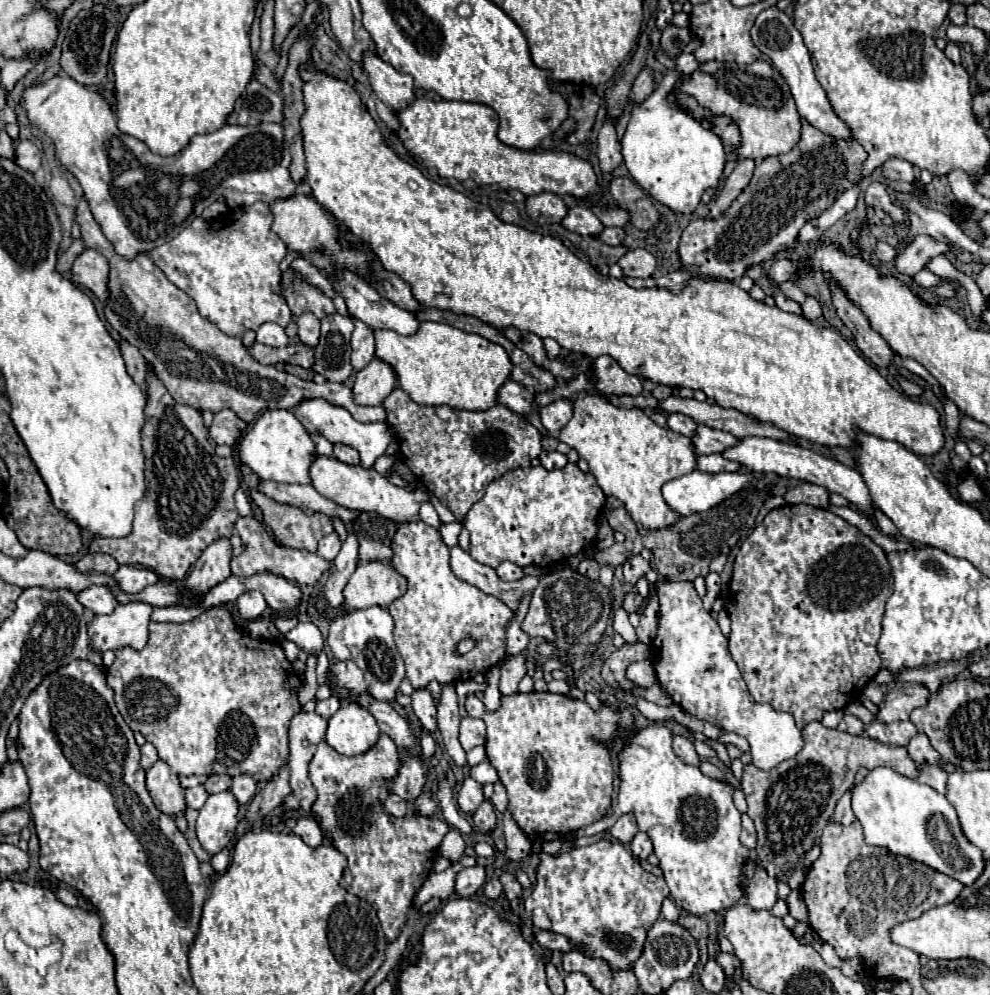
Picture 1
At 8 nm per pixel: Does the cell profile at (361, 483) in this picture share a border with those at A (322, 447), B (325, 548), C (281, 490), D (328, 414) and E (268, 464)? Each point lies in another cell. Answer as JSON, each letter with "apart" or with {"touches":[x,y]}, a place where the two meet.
{"A":{"touches":[326,456]},"B":"apart","C":{"touches":[332,500]},"D":{"touches":[364,467]},"E":{"touches":[309,469]}}

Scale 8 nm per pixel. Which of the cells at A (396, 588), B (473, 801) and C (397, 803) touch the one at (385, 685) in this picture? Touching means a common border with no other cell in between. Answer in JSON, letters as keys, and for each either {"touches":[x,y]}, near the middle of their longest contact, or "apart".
{"A":{"touches":[370,606]},"B":"apart","C":"apart"}

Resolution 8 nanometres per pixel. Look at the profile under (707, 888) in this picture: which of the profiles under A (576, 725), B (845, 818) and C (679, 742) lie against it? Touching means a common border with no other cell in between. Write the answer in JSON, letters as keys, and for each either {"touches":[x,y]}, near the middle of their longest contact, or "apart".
{"A":{"touches":[603,817]},"B":"apart","C":{"touches":[678,756]}}

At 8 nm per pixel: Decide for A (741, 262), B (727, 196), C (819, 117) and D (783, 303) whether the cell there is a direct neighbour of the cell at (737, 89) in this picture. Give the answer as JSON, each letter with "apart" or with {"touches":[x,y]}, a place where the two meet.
{"A":{"touches":[790,149]},"B":{"touches":[748,157]},"C":{"touches":[788,87]},"D":"apart"}

